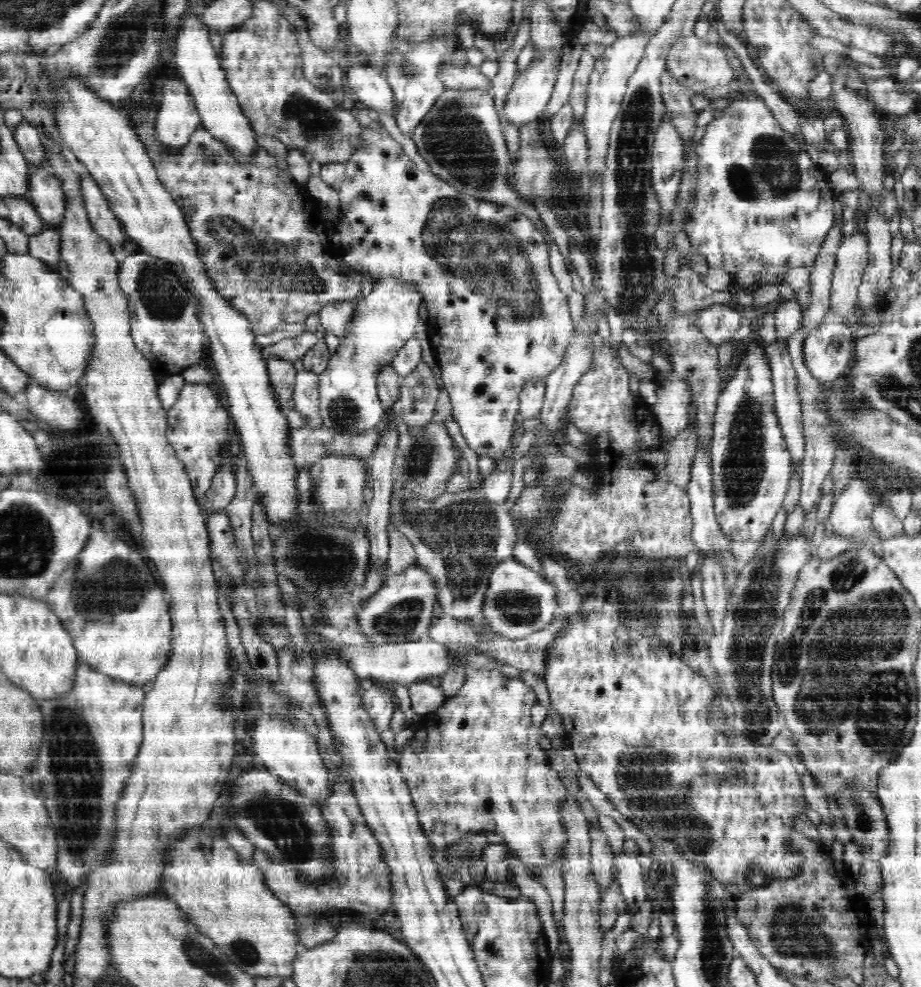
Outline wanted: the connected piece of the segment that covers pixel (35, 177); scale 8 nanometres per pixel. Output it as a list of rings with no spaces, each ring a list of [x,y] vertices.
[[[48,167],[30,168],[27,198],[36,207],[46,228],[59,231],[65,211],[65,196],[60,179]]]

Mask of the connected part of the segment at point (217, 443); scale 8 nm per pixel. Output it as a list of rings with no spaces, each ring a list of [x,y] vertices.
[[[186,383],[178,394],[176,404],[166,411],[167,440],[174,449],[178,460],[184,465],[186,474],[192,483],[196,500],[204,496],[210,488],[214,475],[221,466],[222,455],[228,448],[229,411],[222,407],[205,383]]]

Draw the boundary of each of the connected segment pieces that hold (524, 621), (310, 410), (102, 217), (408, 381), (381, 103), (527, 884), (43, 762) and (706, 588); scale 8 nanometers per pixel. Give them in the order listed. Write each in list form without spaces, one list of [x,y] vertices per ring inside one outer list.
[[[515,558],[499,562],[493,570],[480,614],[491,632],[507,639],[520,639],[538,632],[556,618],[556,589],[544,576],[539,576]]]
[[[305,369],[297,372],[293,400],[292,408],[304,415],[308,428],[316,429],[322,426],[319,411],[319,376],[316,373]]]
[[[88,171],[80,174],[80,191],[91,226],[96,234],[111,243],[111,249],[116,252],[118,248],[124,246],[121,222],[110,210],[105,194]]]
[[[422,360],[412,374],[402,378],[399,386],[401,428],[420,427],[422,423],[428,423],[434,414],[438,394],[434,372]]]
[[[352,55],[350,57],[350,67],[346,70],[346,82],[355,92],[357,105],[365,109],[376,109],[379,113],[386,112],[393,115],[396,107],[394,93],[384,72],[359,63]]]
[[[520,862],[511,866],[514,883],[519,889],[519,894],[528,897],[538,908],[538,916],[542,922],[543,934],[548,943],[548,951],[553,955],[559,946],[557,925],[553,917],[552,900],[543,884],[532,877],[532,872]]]
[[[78,662],[78,668],[75,672],[75,682],[74,688],[71,692],[66,694],[66,696],[56,697],[52,700],[42,700],[40,701],[40,707],[44,712],[44,726],[48,728],[48,734],[44,734],[44,750],[40,749],[40,762],[36,760],[34,764],[35,770],[32,774],[29,774],[26,778],[27,782],[31,784],[32,790],[39,794],[40,798],[44,800],[44,807],[48,811],[51,817],[52,826],[55,827],[56,835],[58,836],[58,860],[54,866],[54,869],[58,869],[62,876],[62,880],[68,886],[74,888],[84,888],[88,882],[88,876],[92,872],[92,868],[96,866],[96,862],[100,862],[100,856],[102,852],[108,850],[108,836],[112,832],[112,828],[115,825],[116,818],[116,802],[120,800],[122,792],[124,792],[124,786],[126,786],[126,780],[130,778],[132,774],[131,763],[136,758],[138,751],[140,750],[142,739],[143,739],[143,716],[141,713],[143,707],[143,700],[145,698],[145,693],[142,691],[141,685],[132,685],[130,683],[125,683],[124,681],[114,680],[108,675],[98,672],[92,667],[84,664],[84,662]]]
[[[708,554],[706,558],[701,559],[700,565],[703,599],[708,607],[709,620],[712,621],[711,634],[718,636],[724,628],[724,616],[726,616],[730,592],[726,588],[719,558]]]

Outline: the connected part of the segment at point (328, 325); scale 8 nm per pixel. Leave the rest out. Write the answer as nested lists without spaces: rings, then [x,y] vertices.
[[[340,301],[325,305],[318,315],[326,333],[338,337],[342,342],[348,326],[354,318],[356,304],[356,301]]]

